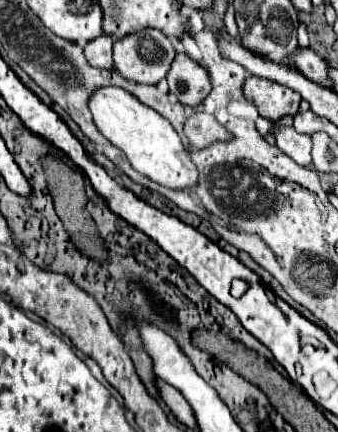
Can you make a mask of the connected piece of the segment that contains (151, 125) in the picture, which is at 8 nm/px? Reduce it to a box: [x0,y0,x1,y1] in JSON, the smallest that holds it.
[90,87,198,189]

